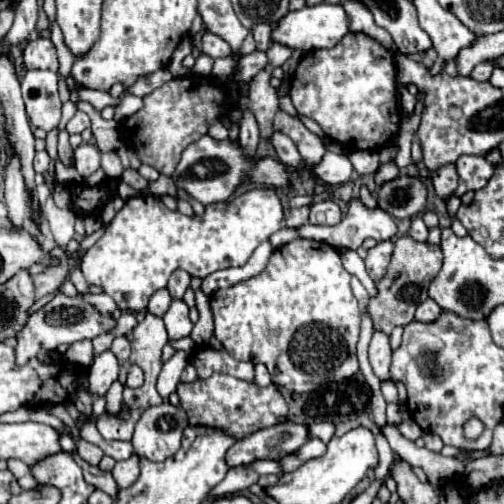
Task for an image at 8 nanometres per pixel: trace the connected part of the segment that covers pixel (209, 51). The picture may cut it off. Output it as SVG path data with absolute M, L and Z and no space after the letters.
M205 32L203 36L203 54L211 56L211 58L225 58L231 54L231 48L227 46L227 42L211 32Z

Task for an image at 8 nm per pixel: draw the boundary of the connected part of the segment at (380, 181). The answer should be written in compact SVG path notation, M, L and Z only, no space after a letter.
M389 160L389 162L385 162L385 164L381 164L377 168L377 172L375 172L375 184L377 184L377 188L381 188L385 182L395 180L397 176L399 176L399 168L397 168L397 164L393 160Z

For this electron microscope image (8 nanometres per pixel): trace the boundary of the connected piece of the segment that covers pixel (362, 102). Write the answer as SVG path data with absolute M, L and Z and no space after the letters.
M363 32L347 34L347 38L343 38L343 42L339 42L339 46L331 50L307 52L295 70L289 96L297 112L313 118L321 126L325 136L341 144L347 154L355 150L381 150L389 140L395 138L395 130L399 130L401 114L397 110L393 54Z

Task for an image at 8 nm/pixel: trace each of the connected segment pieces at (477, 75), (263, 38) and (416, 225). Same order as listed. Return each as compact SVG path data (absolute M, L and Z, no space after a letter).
M481 62L481 64L477 64L477 66L473 68L471 78L477 80L477 82L487 82L489 76L491 76L491 72L493 72L493 68L495 68L493 62Z
M269 24L253 26L253 28L251 28L251 32L253 32L253 36L255 36L257 50L267 52L267 50L269 50L269 46L271 46L271 28L269 28Z
M415 216L411 220L411 228L409 228L409 236L417 242L425 242L427 240L427 226L423 224L423 220L419 216Z

